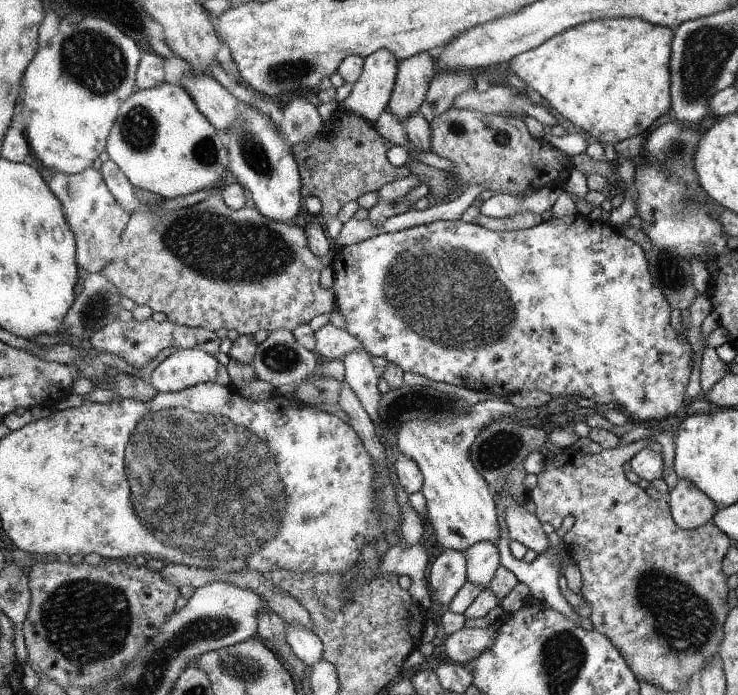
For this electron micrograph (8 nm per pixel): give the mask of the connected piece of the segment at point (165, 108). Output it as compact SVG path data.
M164 81L161 85L153 89L139 90L136 95L125 100L115 120L115 126L111 129L110 139L107 141L107 147L104 151L108 153L107 158L112 159L123 170L126 178L131 182L131 186L136 189L144 189L145 191L156 193L164 199L173 199L176 198L176 196L188 196L188 194L194 194L194 192L204 190L204 188L210 188L210 186L213 187L212 190L215 192L216 186L219 186L221 176L227 172L225 170L227 152L224 143L217 133L217 129L218 128L200 111L197 103L193 100L193 97L186 92L186 89Z

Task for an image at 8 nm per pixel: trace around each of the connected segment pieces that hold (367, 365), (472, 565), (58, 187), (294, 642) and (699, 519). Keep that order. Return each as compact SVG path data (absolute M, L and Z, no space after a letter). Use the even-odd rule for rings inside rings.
M351 352L344 358L345 379L359 396L362 406L374 420L377 416L377 403L380 397L378 388L382 371L372 365L370 356L365 352Z
M480 541L465 550L467 580L481 587L488 587L497 568L501 565L499 545Z
M88 167L82 172L72 174L56 169L46 171L48 172L46 184L61 201L65 219L69 223L70 230L74 232L74 238L78 240L78 268L84 268L89 273L100 273L100 270L106 268L106 264L112 262L116 256L116 248L120 246L120 232L129 224L132 216L129 208L124 212L124 206L115 199L103 174L96 168ZM108 244L110 248L104 248Z
M282 620L287 630L287 643L290 644L296 656L307 666L313 666L322 661L323 642L305 624L293 625Z
M678 479L676 487L669 492L668 499L674 522L684 530L698 528L709 520L714 521L713 516L718 510L717 504L703 490L686 479Z

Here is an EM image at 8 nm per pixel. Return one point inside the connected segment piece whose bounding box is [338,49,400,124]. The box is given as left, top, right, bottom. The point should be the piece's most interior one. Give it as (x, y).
(372, 91)

